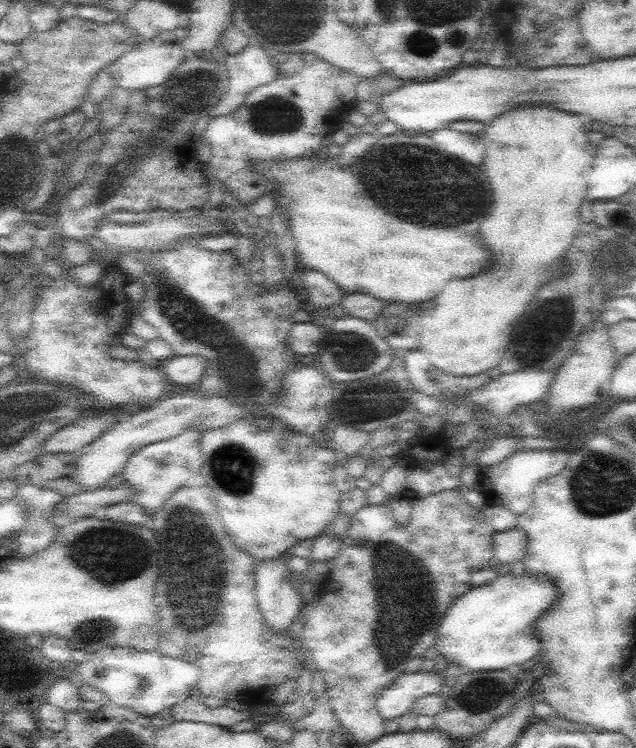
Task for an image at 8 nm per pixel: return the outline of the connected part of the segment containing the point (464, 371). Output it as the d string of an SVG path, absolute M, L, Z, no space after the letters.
M543 102L529 106L523 104L499 114L487 124L483 146L483 166L493 188L493 206L481 224L481 234L485 246L491 250L493 266L471 280L463 278L447 282L441 296L437 294L433 298L433 306L419 310L419 350L427 354L427 360L435 370L461 378L485 374L487 370L499 366L509 344L513 324L537 292L539 276L553 268L573 242L579 226L579 206L585 200L585 190L597 154L597 146L587 140L587 126L579 114L559 110Z

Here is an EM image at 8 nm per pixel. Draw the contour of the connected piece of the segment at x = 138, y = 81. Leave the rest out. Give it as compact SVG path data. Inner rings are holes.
M165 30L161 34L157 34L151 40L139 42L133 50L125 52L121 58L117 58L111 66L109 66L109 74L115 80L115 88L123 88L123 90L131 90L131 92L139 92L145 88L153 88L153 86L161 86L163 82L167 82L173 72L177 70L177 66L185 60L185 50L181 48L179 40L175 40L171 30Z

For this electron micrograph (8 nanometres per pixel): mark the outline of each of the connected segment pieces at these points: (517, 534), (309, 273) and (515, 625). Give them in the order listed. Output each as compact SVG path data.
M517 526L507 532L495 532L493 540L493 560L499 566L513 566L515 562L521 562L527 552L527 536Z
M299 266L299 280L297 284L305 290L305 300L313 304L315 308L327 308L329 304L339 304L345 292L329 280L329 276L323 276L321 272L315 272L311 268L301 268Z
M497 576L491 584L471 586L463 596L459 596L443 614L437 630L435 630L435 646L431 654L439 654L445 658L445 664L455 664L457 668L467 668L469 672L497 672L497 670L515 670L517 666L529 668L539 654L539 638L535 636L535 622L539 616L553 604L557 598L557 588L549 578L533 578L533 576Z

